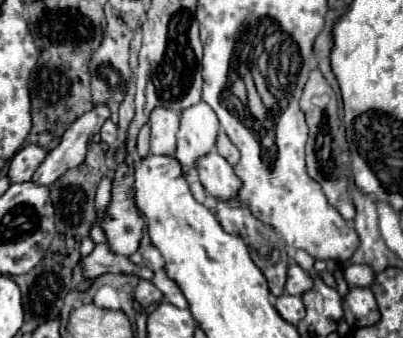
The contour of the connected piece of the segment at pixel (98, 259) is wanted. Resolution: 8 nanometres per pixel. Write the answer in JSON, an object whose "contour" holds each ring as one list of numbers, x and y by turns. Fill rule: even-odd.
{"contour":[[105,243,97,245,93,253,83,259,83,269,85,277,99,277,103,273,123,273,123,275,137,275,141,279,153,279,153,271,149,267,135,265,127,257,111,253]]}

